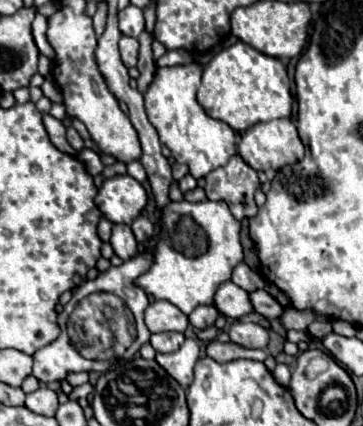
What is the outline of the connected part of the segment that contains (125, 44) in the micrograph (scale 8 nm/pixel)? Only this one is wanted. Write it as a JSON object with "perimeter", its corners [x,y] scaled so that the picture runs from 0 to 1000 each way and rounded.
{"perimeter":[[[333,85],[328,94],[328,122],[333,122],[333,141],[350,160],[377,155],[377,122],[383,122],[383,99],[372,89],[355,85]]]}

